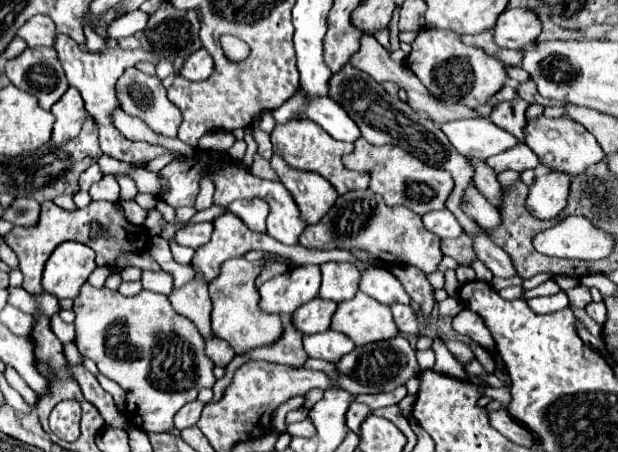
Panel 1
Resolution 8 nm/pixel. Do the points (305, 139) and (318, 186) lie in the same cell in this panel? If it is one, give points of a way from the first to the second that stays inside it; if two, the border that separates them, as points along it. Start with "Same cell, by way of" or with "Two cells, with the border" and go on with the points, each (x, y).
Two cells, with the border (273, 152), (281, 155), (282, 159), (294, 169), (321, 175), (332, 183), (339, 195)

